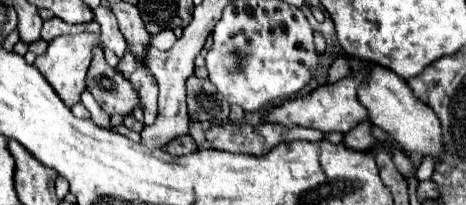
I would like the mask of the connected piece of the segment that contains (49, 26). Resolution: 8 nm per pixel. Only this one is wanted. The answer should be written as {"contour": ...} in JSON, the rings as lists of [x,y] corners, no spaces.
{"contour":[[[49,18],[43,22],[43,30],[41,30],[41,38],[51,42],[55,36],[59,34],[79,34],[79,32],[99,32],[99,24],[87,22],[87,24],[65,24],[63,20],[57,18]]]}

